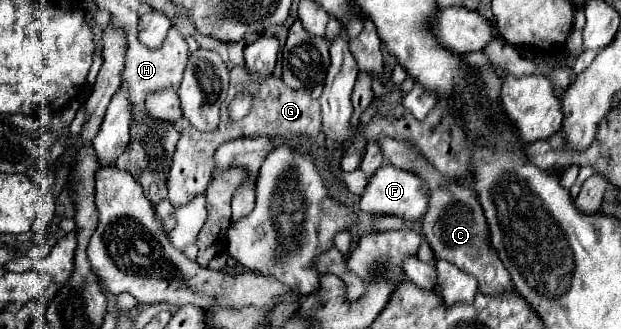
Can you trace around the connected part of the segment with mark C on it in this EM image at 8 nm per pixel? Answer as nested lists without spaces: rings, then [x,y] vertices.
[[[427,166],[421,172],[421,178],[431,188],[429,210],[423,218],[423,234],[431,244],[435,258],[443,258],[457,268],[473,274],[479,282],[479,292],[498,296],[500,294],[515,294],[515,286],[509,270],[503,266],[495,248],[491,246],[487,218],[477,200],[477,194],[461,184],[443,184],[439,186],[439,172],[433,166]]]

